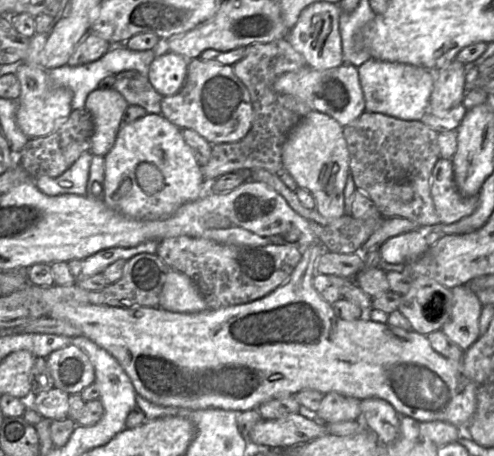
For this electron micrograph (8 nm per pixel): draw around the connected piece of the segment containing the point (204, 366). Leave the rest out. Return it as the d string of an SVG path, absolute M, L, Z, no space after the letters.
M320 242L313 243L304 248L302 257L288 280L275 291L265 297L241 305L229 306L218 310L205 310L197 313L169 312L160 307L111 307L106 305L82 305L74 301L58 302L49 312L49 317L66 321L73 325L80 335L93 341L106 350L122 366L130 378L137 395L150 403L160 407L176 407L185 410L203 410L209 408L246 411L256 408L271 399L284 395L294 395L304 389L313 389L323 393L330 392L363 400L366 398L379 398L389 402L400 416L409 416L420 422L444 421L464 429L473 417L476 406L476 386L467 378L462 369L461 361L453 361L440 355L431 347L427 336L415 331L408 331L386 323L375 322L369 319L346 321L337 317L331 304L326 302L313 287L316 274L317 259L325 252Z

